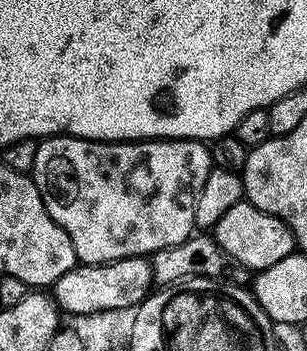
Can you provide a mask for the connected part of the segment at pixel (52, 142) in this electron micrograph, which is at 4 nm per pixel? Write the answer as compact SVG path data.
M57 134L37 145L30 177L46 204L46 212L50 212L52 219L70 236L77 259L83 264L102 264L150 256L193 237L196 230L194 204L211 169L212 157L208 154L208 146L200 140L154 138L95 142L93 138Z

